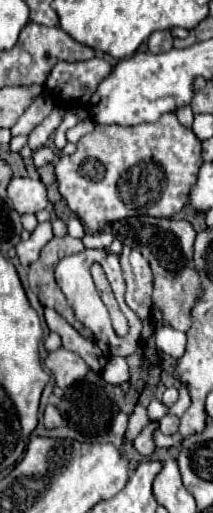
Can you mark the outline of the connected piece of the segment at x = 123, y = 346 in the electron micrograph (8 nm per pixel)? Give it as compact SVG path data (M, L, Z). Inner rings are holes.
M85 249L81 253L75 253L75 255L69 255L69 257L63 257L55 269L55 279L57 279L57 285L61 287L61 291L65 293L69 305L73 307L75 311L75 317L93 331L95 335L95 343L99 345L99 349L107 355L107 357L129 357L131 353L135 353L139 349L139 343L141 343L141 329L143 329L143 323L141 319L127 307L123 295L125 295L125 281L123 281L123 273L121 273L121 265L119 265L119 257L105 251L105 249ZM99 261L101 267L105 269L105 275L109 277L109 283L111 283L111 289L115 293L115 299L121 307L121 311L125 313L127 321L129 321L129 335L127 337L117 337L113 327L111 327L111 319L109 319L109 311L107 307L103 305L95 285L93 285L93 279L91 279L91 273L89 273L89 267Z

